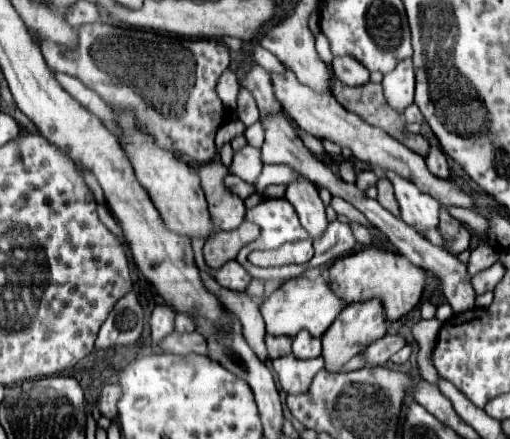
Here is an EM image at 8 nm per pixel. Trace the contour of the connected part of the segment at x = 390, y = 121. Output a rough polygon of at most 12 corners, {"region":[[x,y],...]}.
{"region":[[333,77],[347,111],[427,157],[427,139],[405,129],[381,83],[349,87]]}

